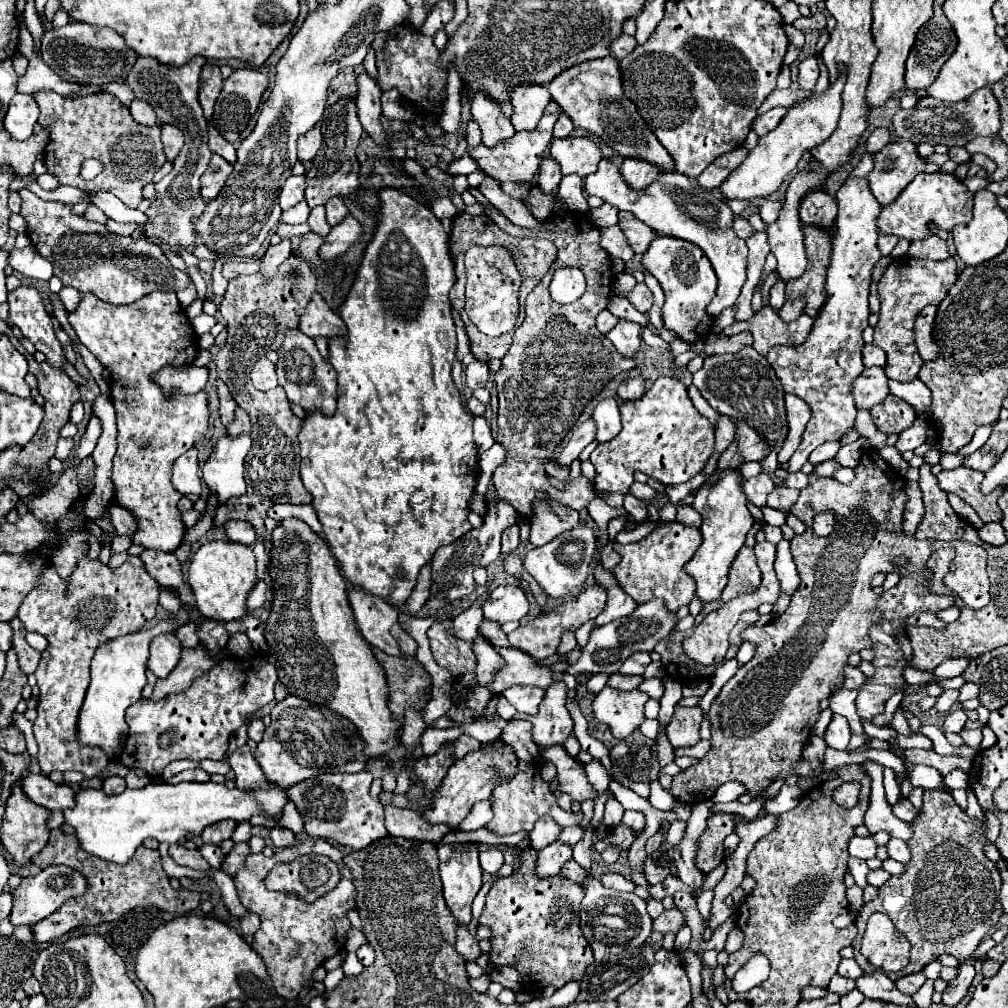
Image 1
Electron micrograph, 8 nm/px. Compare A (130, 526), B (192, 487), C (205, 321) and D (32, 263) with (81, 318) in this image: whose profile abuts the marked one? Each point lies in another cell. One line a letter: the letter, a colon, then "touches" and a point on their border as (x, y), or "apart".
A: touches (134, 517)
B: touches (171, 472)
C: touches (193, 329)
D: apart

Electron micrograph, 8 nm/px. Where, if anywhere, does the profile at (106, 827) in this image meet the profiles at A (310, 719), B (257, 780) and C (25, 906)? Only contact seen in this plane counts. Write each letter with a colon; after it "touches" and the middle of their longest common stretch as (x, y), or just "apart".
A: touches (277, 784)
B: touches (252, 788)
C: apart

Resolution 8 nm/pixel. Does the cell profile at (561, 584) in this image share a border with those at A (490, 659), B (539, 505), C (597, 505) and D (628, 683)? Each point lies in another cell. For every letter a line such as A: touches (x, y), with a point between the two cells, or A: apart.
A: apart
B: touches (554, 537)
C: touches (597, 544)
D: apart

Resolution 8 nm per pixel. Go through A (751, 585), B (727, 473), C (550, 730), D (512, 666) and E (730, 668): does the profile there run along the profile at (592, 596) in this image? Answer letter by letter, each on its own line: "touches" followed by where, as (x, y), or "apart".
A: apart
B: apart
C: apart
D: touches (526, 652)
E: apart

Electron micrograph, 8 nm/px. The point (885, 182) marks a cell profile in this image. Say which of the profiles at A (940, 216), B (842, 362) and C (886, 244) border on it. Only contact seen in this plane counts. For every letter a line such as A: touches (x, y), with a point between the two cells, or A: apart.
A: touches (909, 183)
B: touches (872, 193)
C: apart

